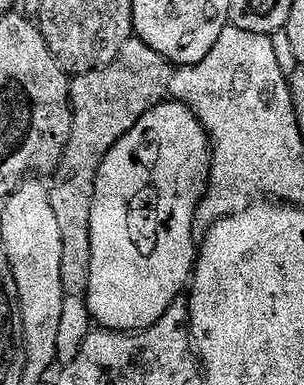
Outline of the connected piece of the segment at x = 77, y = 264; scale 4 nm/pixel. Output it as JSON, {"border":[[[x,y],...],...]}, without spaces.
{"border":[[[131,39],[123,46],[120,56],[115,62],[103,66],[99,70],[91,70],[82,76],[73,76],[69,85],[69,101],[73,107],[73,125],[71,138],[63,150],[63,158],[57,171],[52,173],[53,184],[48,185],[51,198],[51,210],[55,210],[55,218],[59,221],[59,231],[63,234],[63,270],[61,281],[66,296],[84,296],[91,282],[91,202],[95,198],[95,182],[99,178],[99,166],[103,166],[103,158],[155,106],[166,103],[169,96],[174,65],[163,59],[151,46],[139,39]]]}

